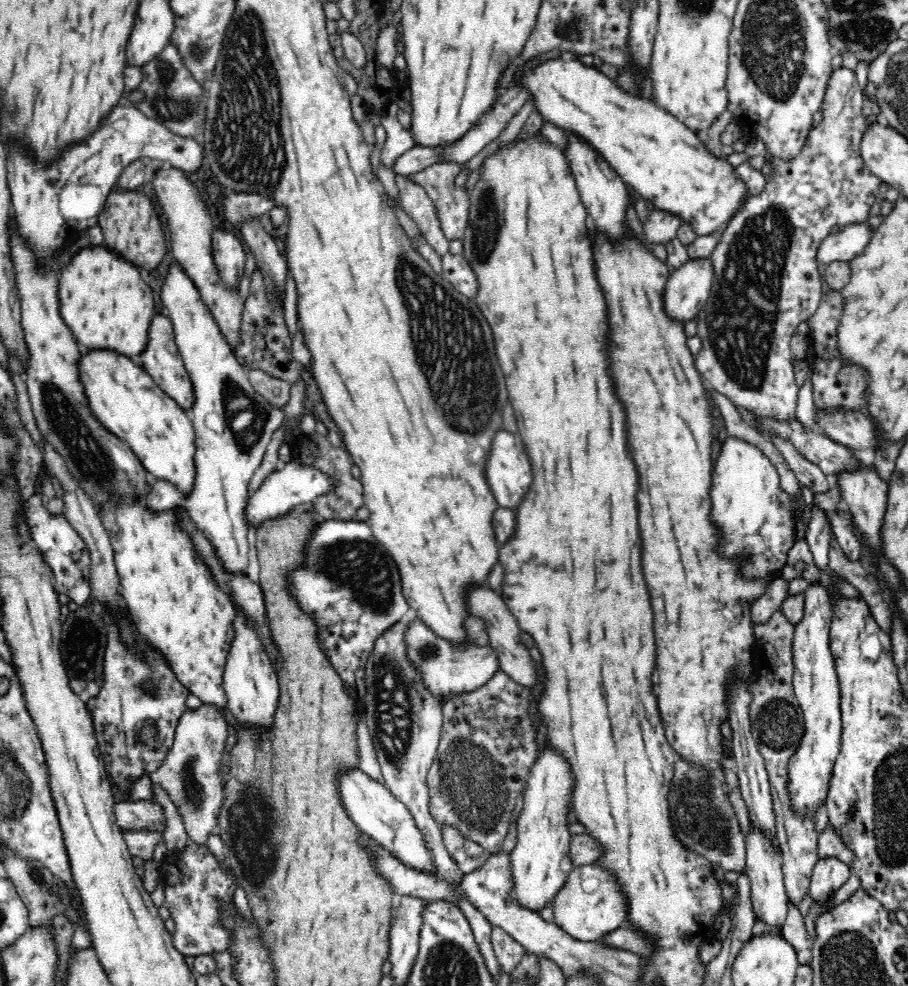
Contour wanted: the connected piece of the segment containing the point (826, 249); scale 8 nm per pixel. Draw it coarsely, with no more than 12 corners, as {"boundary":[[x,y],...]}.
{"boundary":[[868,223],[841,227],[820,242],[817,263],[850,262],[872,235]]}

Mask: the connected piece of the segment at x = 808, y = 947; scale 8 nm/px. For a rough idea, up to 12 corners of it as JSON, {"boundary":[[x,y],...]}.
{"boundary":[[796,907],[781,934],[794,947],[800,965],[811,961],[813,942]]}

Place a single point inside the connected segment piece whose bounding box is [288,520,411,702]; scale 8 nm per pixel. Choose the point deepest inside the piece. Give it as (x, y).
(350, 616)

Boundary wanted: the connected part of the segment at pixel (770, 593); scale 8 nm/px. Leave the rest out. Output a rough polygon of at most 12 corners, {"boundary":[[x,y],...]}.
{"boundary":[[779,576],[750,605],[753,623],[767,622],[789,595]]}

